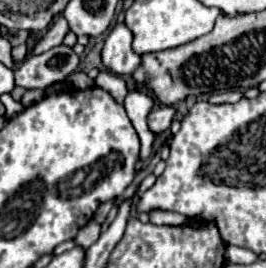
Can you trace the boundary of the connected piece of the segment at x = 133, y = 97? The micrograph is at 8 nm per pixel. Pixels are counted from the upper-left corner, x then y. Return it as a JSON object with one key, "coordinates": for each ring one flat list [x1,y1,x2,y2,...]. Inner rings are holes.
{"coordinates":[[133,88,127,92,127,98,125,98,125,110,127,110,127,116,133,124,133,128,137,130,139,138,141,138,141,158,149,158,153,154,153,142,155,142,155,136,149,132,147,128,147,114,151,112,153,108,153,98,139,90,139,88]]}

